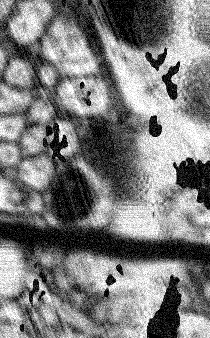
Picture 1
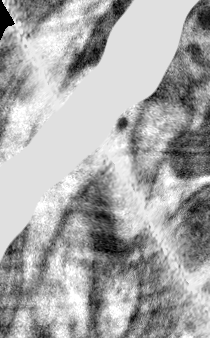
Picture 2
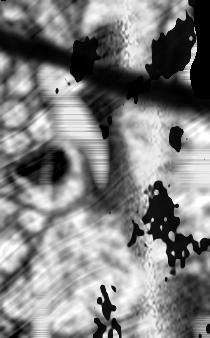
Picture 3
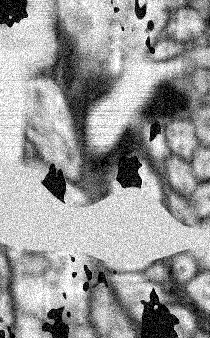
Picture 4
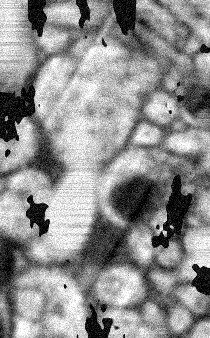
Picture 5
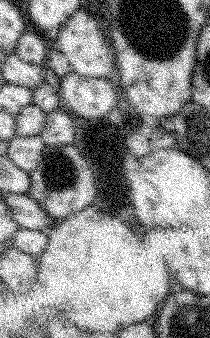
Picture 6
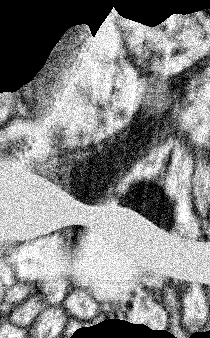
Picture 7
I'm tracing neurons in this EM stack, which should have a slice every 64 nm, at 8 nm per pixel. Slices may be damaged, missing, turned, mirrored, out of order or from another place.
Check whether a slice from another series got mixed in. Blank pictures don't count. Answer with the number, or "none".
2

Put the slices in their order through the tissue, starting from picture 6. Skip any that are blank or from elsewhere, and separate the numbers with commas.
6, 1, 5, 3, 4, 7

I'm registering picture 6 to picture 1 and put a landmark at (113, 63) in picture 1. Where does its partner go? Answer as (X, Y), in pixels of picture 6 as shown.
(121, 67)

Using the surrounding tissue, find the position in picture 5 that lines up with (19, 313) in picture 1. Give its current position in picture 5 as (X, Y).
(199, 33)

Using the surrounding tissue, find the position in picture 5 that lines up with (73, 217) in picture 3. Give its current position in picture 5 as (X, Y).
(104, 152)

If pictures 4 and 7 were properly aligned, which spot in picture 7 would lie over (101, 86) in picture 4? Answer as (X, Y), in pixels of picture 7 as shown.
(159, 127)

